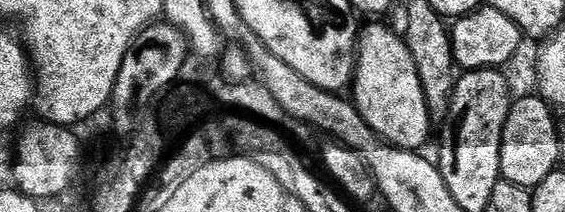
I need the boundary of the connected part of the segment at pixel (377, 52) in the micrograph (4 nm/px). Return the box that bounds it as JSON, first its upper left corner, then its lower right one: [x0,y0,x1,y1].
[351,22,431,150]

